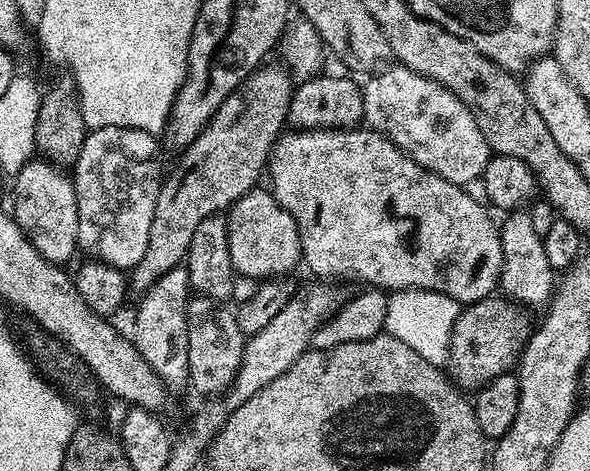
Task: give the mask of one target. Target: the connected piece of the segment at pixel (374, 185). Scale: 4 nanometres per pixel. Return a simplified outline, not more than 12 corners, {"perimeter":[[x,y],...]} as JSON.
{"perimeter":[[368,128],[282,133],[267,178],[321,280],[498,289],[490,211]]}

